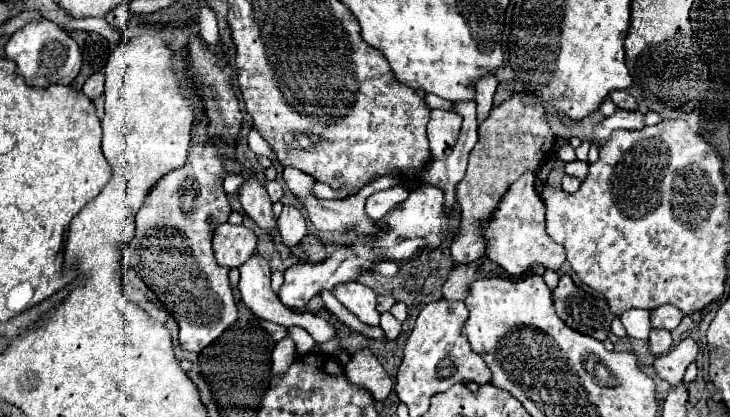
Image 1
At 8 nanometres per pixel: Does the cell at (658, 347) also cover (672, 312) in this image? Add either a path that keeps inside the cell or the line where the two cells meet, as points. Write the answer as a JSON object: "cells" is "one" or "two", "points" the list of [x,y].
{"cells":"two","points":[[652,328],[667,329],[667,331],[671,332]]}

